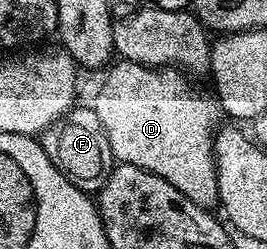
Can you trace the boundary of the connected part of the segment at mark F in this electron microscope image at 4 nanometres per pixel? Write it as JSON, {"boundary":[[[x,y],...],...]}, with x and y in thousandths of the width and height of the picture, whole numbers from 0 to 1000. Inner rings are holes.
{"boundary":[[[285,422],[243,470],[210,482],[184,518],[161,526],[154,582],[213,679],[247,699],[288,755],[345,787],[367,783],[371,759],[393,723],[408,723],[416,683],[438,659],[416,618],[393,514],[337,422]]]}

